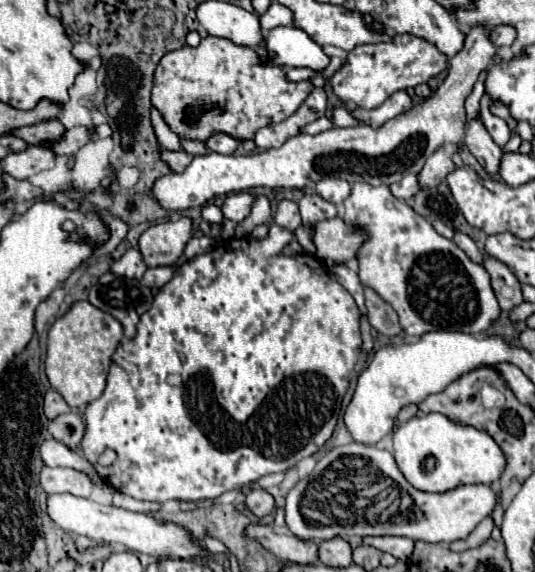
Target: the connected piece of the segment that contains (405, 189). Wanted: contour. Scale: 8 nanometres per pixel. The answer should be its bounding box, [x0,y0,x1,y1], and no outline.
[390,175,422,199]

